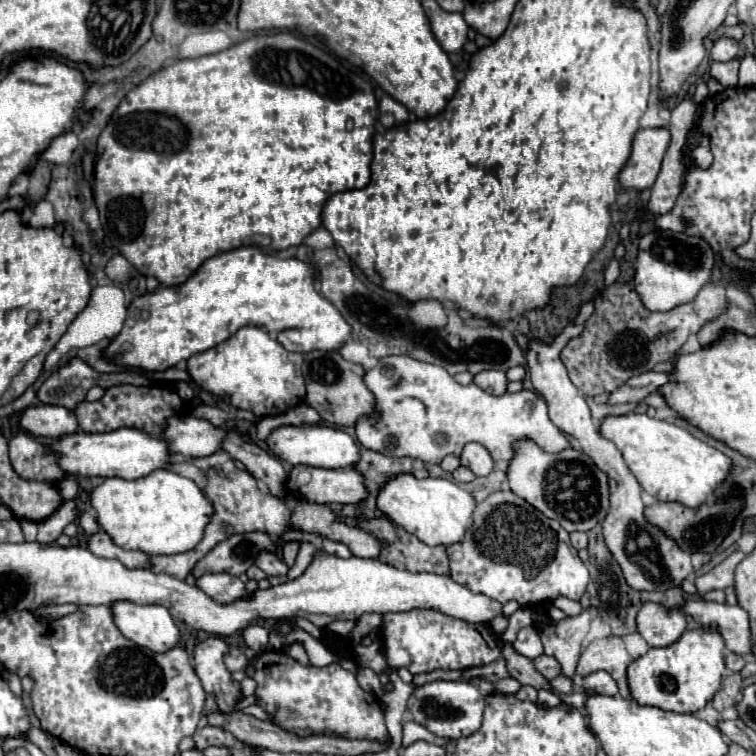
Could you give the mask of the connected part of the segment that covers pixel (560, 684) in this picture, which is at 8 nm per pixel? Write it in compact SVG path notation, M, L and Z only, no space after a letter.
M559 675L559 677L555 677L555 679L551 681L551 689L553 689L555 693L561 693L561 695L567 695L567 693L571 691L571 687L573 687L573 681L567 679L567 677L563 677L563 675Z

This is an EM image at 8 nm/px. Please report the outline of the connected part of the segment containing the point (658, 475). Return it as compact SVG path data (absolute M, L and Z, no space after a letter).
M645 413L607 415L601 421L599 433L617 445L639 485L659 501L679 501L687 507L699 507L727 477L731 465L729 457L695 439L683 427L653 419Z

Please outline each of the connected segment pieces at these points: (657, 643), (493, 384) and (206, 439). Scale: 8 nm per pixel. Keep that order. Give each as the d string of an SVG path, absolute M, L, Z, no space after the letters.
M645 603L637 613L637 631L649 647L667 647L685 631L685 615L677 607Z
M481 371L475 375L475 385L491 395L507 393L507 375L503 371Z
M191 415L171 419L167 431L163 431L163 439L171 443L171 453L181 453L185 457L207 457L215 453L223 437L225 429Z

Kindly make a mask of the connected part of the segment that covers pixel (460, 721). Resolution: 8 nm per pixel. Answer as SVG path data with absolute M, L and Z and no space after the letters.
M433 681L413 691L407 701L407 709L413 715L413 721L431 733L447 739L459 739L475 733L481 727L485 697L479 693L477 685L469 681Z

